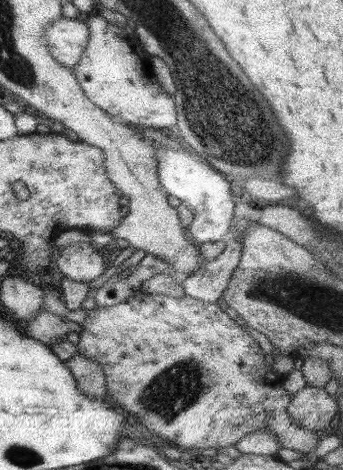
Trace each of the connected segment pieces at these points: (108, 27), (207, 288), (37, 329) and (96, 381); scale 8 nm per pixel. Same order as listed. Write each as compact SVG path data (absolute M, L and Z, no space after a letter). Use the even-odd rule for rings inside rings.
M99 15L87 17L84 25L88 30L86 45L70 71L87 100L116 120L137 128L157 130L176 126L174 100L159 86L151 70L150 56L134 36Z
M237 216L232 218L228 232L224 234L225 246L223 252L211 262L203 262L198 268L198 271L189 275L182 282L181 286L185 295L194 298L195 300L200 300L201 302L210 302L211 304L217 303L217 300L224 294L229 279L232 277L233 271L238 265L238 256L240 254L240 250L238 250L240 240L238 240L238 238L242 235L247 223L253 223L253 221Z
M40 311L27 324L25 337L49 347L59 341L76 337L81 327L62 316Z
M74 355L64 362L65 367L69 369L75 387L85 395L85 397L93 400L104 399L105 379L101 367L89 359Z

